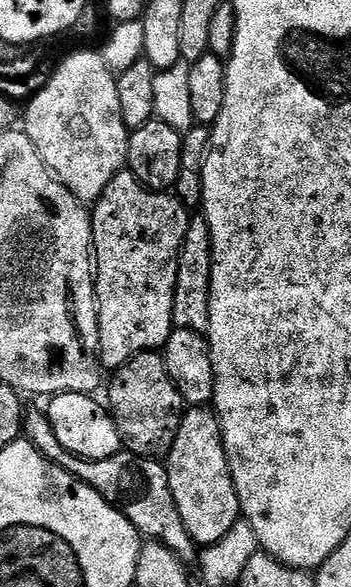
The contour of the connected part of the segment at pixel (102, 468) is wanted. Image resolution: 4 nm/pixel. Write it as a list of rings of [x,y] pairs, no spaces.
[[[43,409],[28,410],[24,414],[23,435],[49,462],[77,476],[82,483],[89,485],[89,489],[104,495],[139,530],[140,536],[163,544],[184,565],[198,564],[200,548],[189,529],[185,529],[185,521],[181,521],[177,501],[173,501],[173,489],[169,489],[169,473],[160,460],[141,457],[126,449],[121,449],[113,457],[104,459],[86,459],[69,453],[69,449],[65,449],[65,445],[57,441],[53,429],[47,422],[47,412]]]

